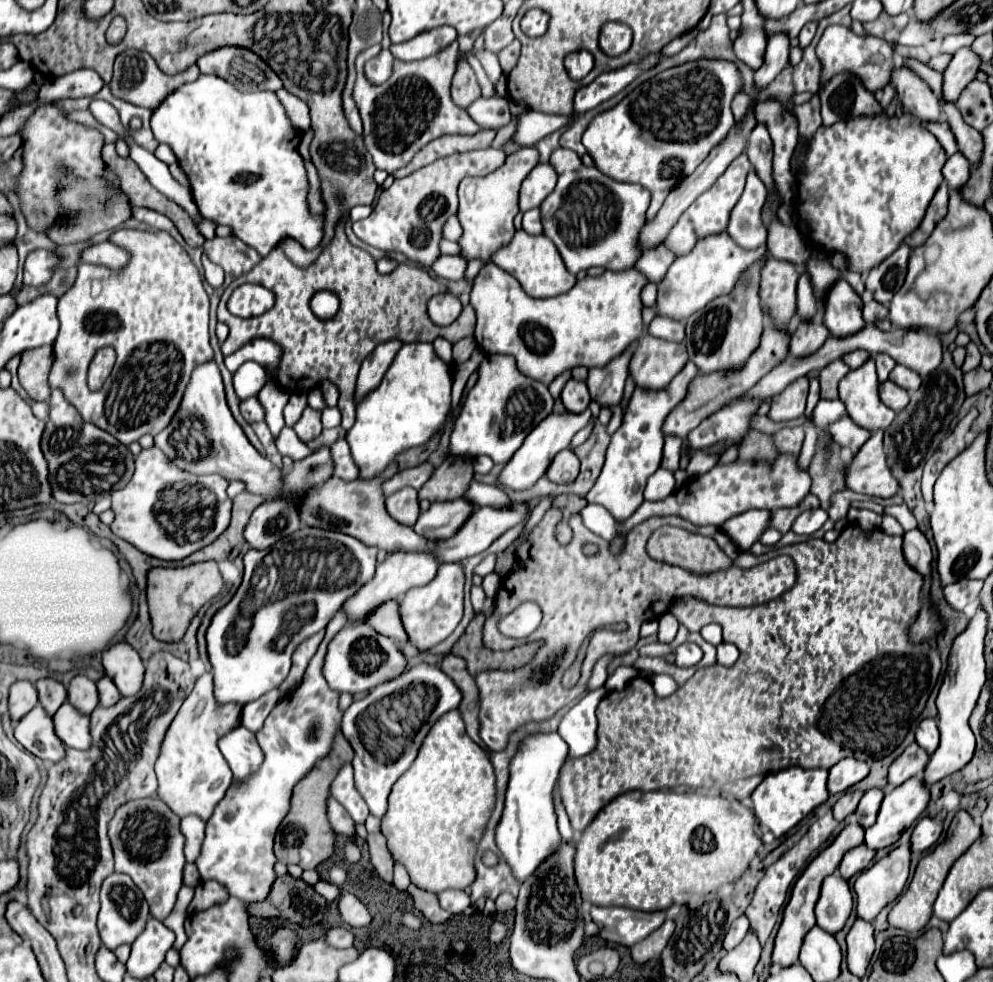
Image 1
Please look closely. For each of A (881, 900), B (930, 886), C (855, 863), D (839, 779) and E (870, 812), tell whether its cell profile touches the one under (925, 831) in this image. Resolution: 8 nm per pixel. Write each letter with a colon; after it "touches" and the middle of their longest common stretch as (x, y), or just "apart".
A: touches (909, 847)
B: touches (936, 842)
C: apart
D: apart
E: apart

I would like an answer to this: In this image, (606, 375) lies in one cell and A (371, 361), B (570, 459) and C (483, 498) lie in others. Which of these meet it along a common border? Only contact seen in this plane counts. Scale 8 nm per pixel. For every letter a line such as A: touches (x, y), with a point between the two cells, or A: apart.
A: apart
B: apart
C: apart

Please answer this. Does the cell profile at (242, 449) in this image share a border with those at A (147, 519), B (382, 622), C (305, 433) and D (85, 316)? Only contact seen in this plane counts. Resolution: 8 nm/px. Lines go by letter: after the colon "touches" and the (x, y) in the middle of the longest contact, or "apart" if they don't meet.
A: touches (206, 474)
B: apart
C: apart
D: touches (183, 393)

